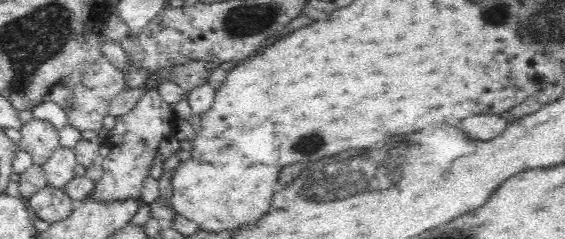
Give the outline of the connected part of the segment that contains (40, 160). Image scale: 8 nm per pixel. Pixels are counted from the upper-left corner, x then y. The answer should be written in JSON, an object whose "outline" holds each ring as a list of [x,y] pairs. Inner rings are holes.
{"outline":[[[34,118],[24,119],[24,125],[19,129],[22,137],[18,148],[27,151],[32,156],[34,164],[42,165],[59,147],[58,134],[51,122]]]}

